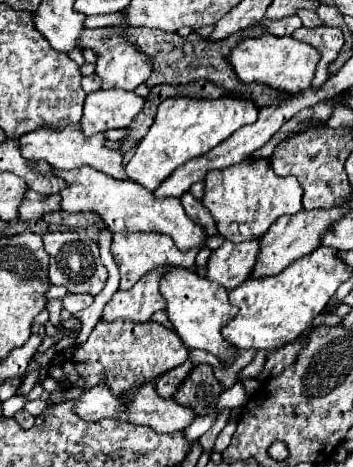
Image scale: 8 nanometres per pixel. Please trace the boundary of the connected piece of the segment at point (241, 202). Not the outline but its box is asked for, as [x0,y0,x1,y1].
[203,158,303,240]

